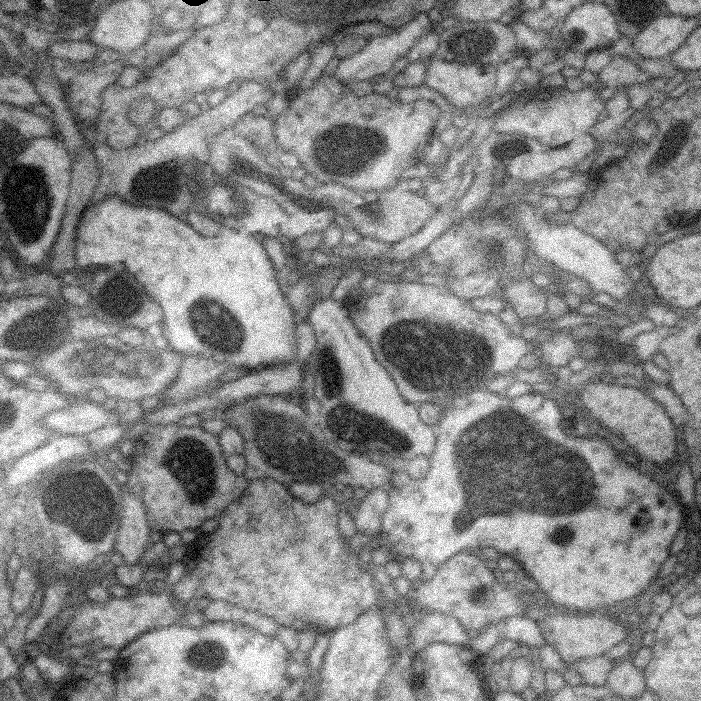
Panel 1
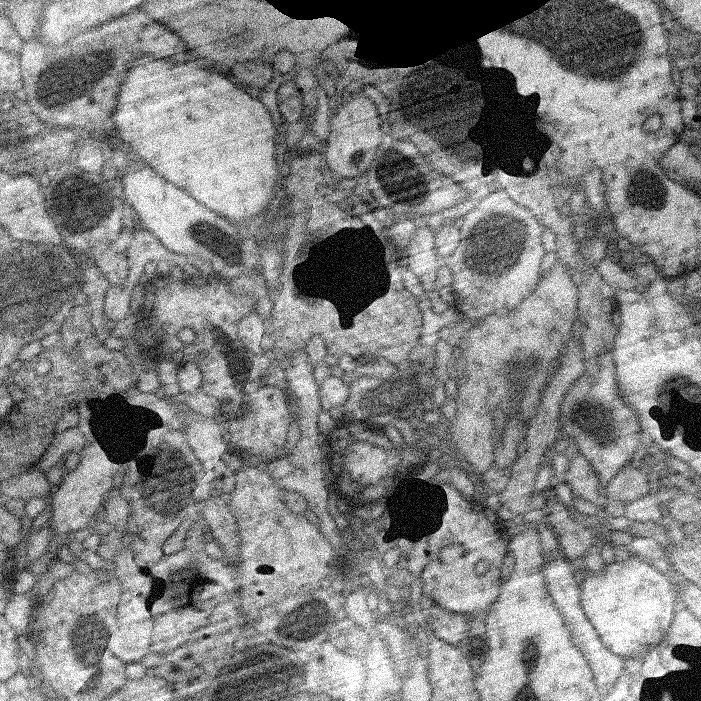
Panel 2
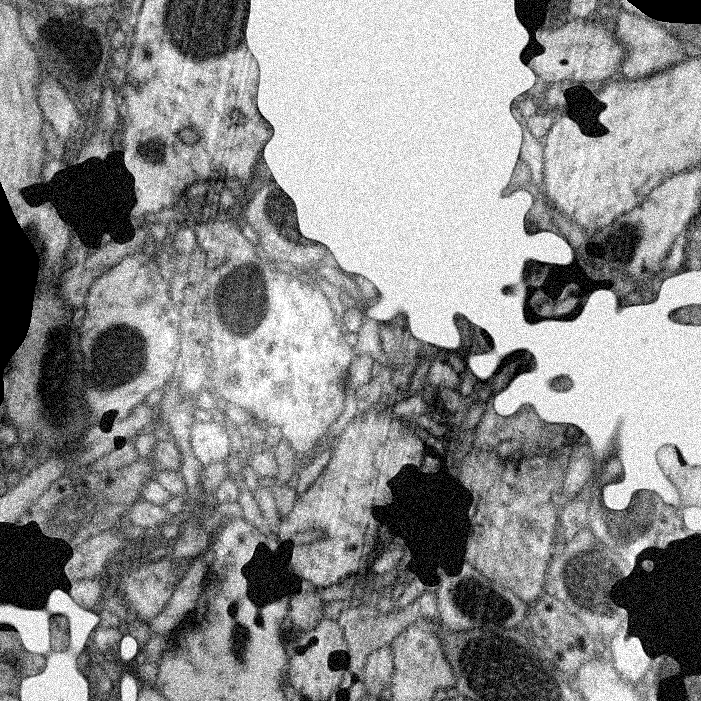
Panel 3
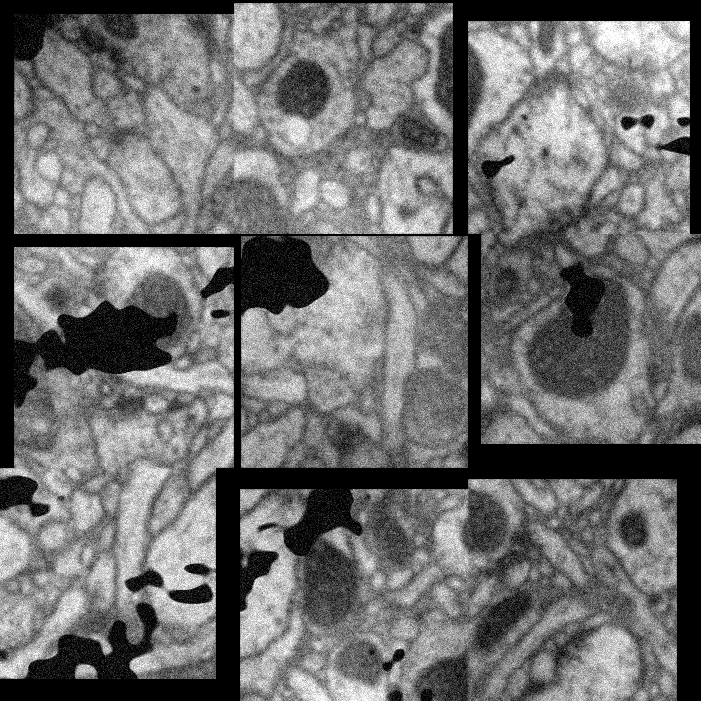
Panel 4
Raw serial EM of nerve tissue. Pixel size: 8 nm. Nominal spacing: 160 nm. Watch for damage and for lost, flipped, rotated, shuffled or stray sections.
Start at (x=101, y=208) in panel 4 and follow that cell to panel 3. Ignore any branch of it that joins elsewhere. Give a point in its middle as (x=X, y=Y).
(x=633, y=649)

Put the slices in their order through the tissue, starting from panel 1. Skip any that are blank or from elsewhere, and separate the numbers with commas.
1, 4, 2, 3

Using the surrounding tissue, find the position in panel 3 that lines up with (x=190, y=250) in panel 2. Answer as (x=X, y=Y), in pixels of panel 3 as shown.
(x=615, y=275)

